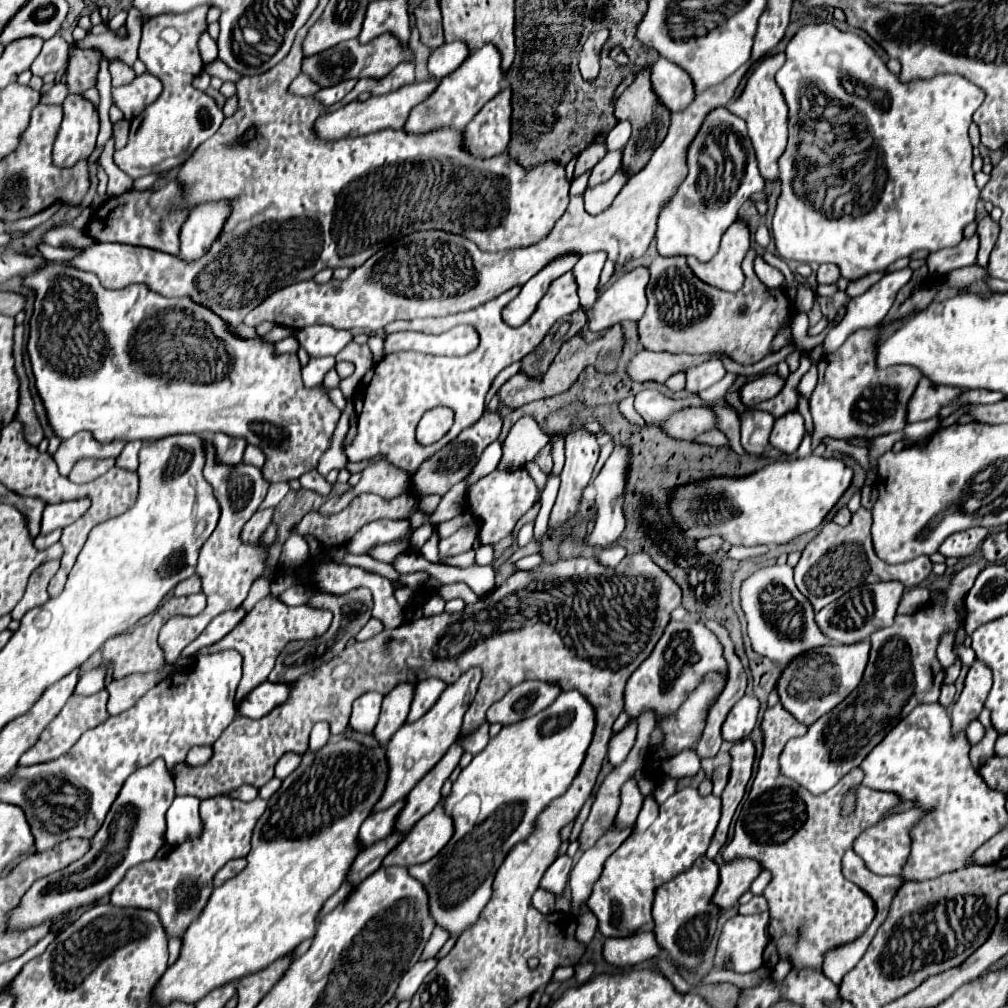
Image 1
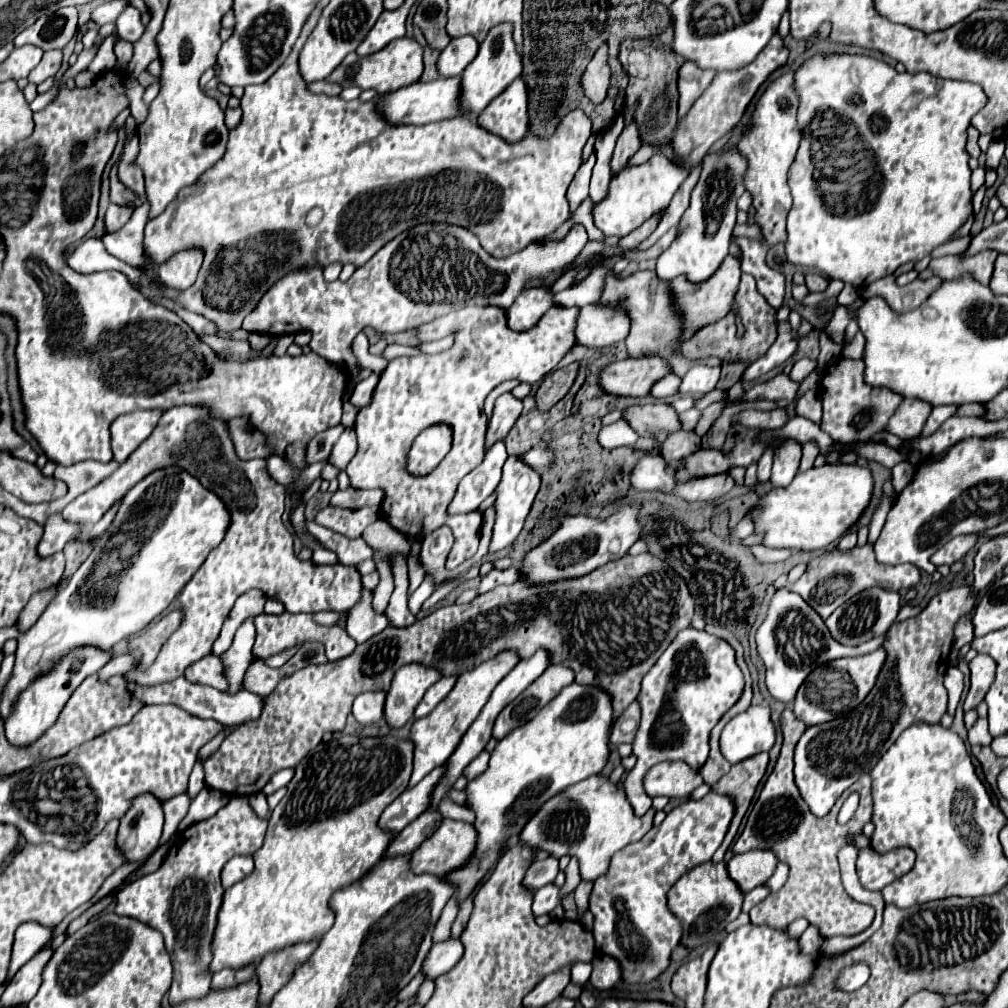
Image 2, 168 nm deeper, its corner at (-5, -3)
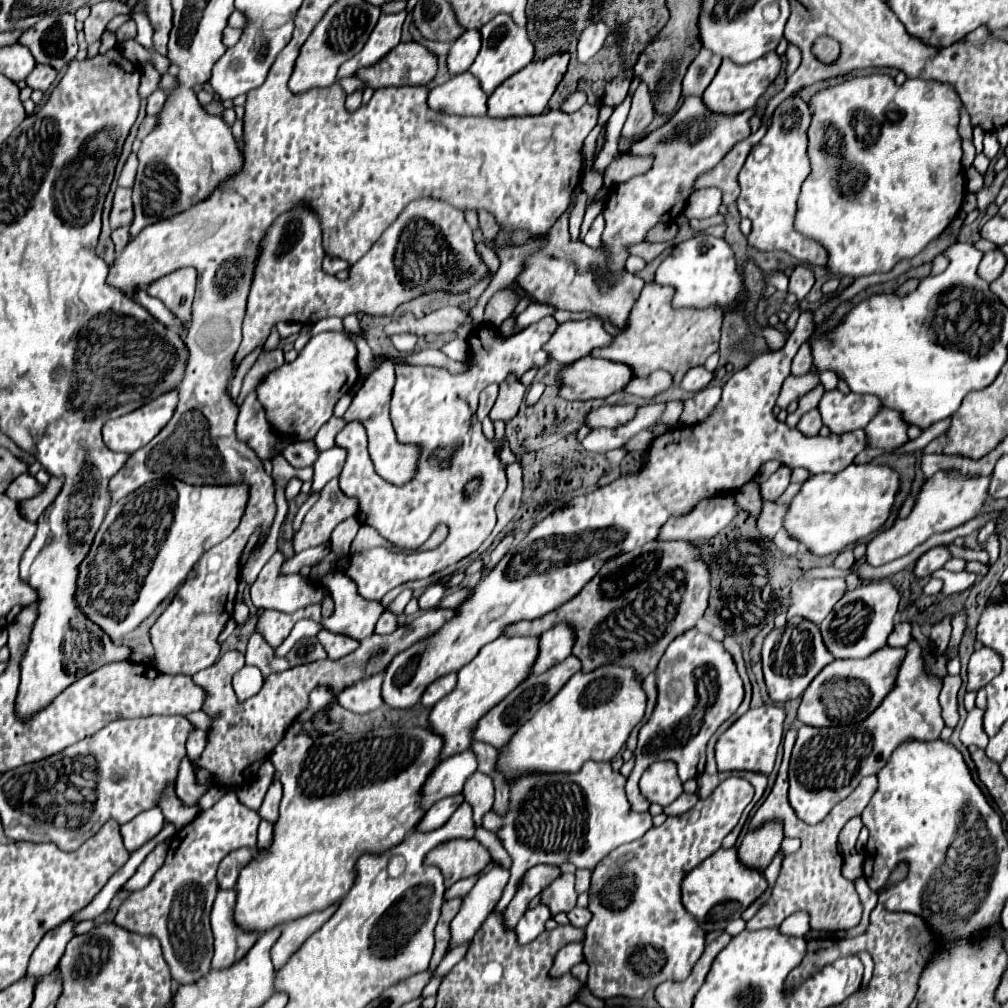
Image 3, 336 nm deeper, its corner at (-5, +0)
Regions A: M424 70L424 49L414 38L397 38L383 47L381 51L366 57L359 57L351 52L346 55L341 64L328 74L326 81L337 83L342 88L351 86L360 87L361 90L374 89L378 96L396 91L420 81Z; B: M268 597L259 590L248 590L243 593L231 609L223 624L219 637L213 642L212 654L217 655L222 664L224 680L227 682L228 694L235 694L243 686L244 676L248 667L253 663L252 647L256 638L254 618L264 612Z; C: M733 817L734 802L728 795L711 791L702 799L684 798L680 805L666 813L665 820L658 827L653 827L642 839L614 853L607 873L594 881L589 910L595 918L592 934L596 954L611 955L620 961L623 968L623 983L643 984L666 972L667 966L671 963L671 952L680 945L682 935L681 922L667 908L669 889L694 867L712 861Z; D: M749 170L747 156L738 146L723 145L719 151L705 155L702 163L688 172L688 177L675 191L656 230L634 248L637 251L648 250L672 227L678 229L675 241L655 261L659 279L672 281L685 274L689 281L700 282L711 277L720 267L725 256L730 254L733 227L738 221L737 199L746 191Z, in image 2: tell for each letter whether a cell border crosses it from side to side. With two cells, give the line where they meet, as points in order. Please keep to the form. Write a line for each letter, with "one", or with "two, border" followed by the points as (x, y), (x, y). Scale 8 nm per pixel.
A: one
B: two, border (253, 618), (247, 618), (240, 625), (234, 632), (230, 645), (218, 656)
C: one
D: two, border (700, 163), (698, 178), (690, 191), (690, 201), (676, 227)

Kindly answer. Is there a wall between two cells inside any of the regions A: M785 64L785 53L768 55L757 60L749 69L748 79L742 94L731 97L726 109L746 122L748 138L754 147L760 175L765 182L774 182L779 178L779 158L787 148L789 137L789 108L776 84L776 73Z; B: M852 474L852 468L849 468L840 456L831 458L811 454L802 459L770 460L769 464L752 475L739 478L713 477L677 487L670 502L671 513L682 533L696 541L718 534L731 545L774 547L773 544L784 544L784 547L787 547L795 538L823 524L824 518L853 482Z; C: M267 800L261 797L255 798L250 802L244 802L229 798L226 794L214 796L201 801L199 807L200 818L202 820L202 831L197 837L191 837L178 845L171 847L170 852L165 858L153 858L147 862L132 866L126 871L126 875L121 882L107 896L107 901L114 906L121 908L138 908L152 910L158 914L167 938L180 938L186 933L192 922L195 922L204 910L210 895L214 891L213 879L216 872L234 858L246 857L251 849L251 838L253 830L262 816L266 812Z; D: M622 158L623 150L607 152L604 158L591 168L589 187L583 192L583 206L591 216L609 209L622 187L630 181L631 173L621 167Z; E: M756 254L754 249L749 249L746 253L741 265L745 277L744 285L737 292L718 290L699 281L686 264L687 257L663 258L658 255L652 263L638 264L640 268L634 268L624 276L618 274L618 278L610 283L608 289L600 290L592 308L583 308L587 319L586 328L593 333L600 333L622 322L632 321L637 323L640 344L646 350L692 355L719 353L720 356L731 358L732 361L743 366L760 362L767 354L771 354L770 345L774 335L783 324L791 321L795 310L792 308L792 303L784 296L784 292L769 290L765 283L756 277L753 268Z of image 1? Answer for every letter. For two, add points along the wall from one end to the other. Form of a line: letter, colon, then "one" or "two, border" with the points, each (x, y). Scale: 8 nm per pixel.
A: one
B: one
C: one
D: two, border (621, 167), (609, 178), (589, 187)
E: two, border (646, 265), (648, 271), (648, 281), (644, 291), (646, 304), (637, 322)

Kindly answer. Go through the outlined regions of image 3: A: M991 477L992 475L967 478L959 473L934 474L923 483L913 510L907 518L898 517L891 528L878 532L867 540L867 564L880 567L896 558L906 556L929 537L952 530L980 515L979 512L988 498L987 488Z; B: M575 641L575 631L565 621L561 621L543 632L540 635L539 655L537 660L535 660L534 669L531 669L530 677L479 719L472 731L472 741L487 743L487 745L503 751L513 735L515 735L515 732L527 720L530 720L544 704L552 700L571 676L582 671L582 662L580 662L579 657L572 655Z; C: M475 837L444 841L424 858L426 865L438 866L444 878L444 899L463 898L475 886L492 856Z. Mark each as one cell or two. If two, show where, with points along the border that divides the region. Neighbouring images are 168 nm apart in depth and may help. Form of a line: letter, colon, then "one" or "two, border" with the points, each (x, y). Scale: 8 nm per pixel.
A: one
B: two, border (572, 655), (568, 655), (541, 673), (531, 675)
C: two, border (480, 873), (476, 871), (457, 880), (446, 889)

